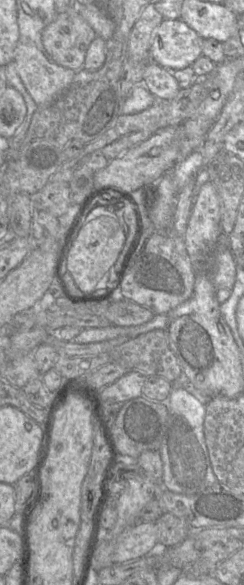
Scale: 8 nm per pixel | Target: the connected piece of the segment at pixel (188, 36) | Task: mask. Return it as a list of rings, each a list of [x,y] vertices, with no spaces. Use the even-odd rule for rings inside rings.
[[[164,19],[152,37],[150,60],[169,71],[192,66],[203,55],[203,40],[181,19]]]

